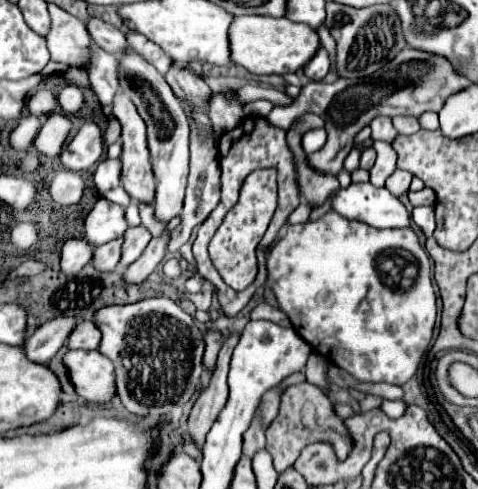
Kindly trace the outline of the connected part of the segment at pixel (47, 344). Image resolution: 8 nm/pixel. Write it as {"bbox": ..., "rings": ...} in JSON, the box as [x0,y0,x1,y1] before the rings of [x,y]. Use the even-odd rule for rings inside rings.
{"bbox":[24,315,80,365],"rings":[[[64,315],[46,321],[40,329],[36,329],[34,335],[26,339],[24,343],[26,357],[30,361],[46,365],[58,353],[58,349],[66,343],[68,335],[72,333],[78,321],[80,317],[64,317]]]}

